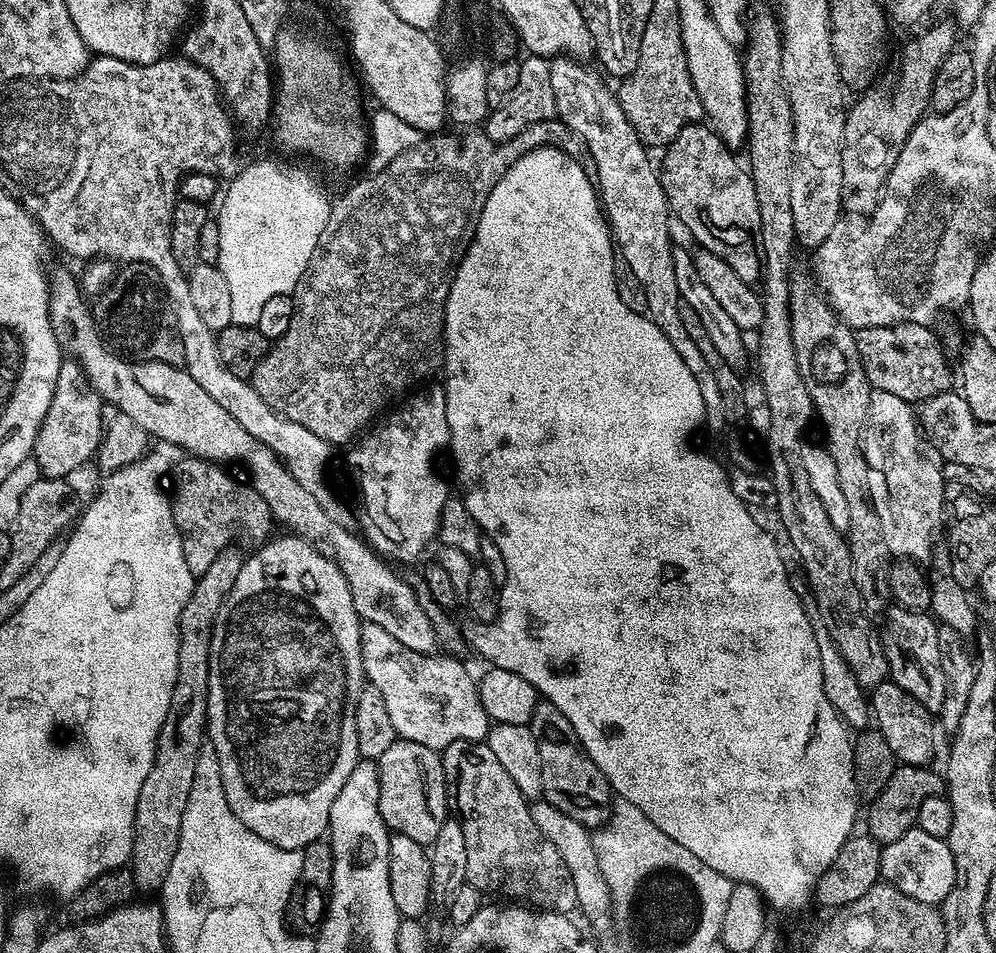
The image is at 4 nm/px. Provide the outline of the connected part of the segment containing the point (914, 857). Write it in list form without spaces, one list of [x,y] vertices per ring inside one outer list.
[[[914,826],[906,830],[902,838],[894,838],[894,842],[881,847],[880,874],[887,883],[902,890],[902,894],[918,902],[940,906],[954,886],[954,854],[950,854],[947,840],[934,838],[926,834],[926,830]]]

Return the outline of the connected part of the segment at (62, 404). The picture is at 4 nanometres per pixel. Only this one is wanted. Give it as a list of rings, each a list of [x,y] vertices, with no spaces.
[[[71,358],[61,359],[58,382],[54,382],[54,398],[50,398],[50,410],[46,410],[46,418],[42,418],[38,438],[32,447],[34,464],[36,460],[41,477],[63,480],[95,457],[104,436],[103,404],[80,364]]]

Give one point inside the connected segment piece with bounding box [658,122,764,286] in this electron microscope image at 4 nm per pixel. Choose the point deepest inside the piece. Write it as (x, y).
(706, 189)

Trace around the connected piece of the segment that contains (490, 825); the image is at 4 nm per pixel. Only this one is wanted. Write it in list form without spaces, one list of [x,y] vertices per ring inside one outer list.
[[[459,740],[450,742],[442,750],[444,761],[444,777],[448,787],[448,799],[454,809],[455,819],[460,821],[462,834],[466,837],[466,878],[468,884],[477,888],[481,894],[493,892],[496,896],[509,896],[509,901],[523,902],[542,912],[558,912],[572,914],[577,911],[576,891],[570,878],[570,870],[566,870],[566,862],[558,850],[544,837],[542,830],[534,826],[534,818],[529,801],[514,786],[514,778],[506,774],[502,762],[490,750],[487,742],[475,740]]]

